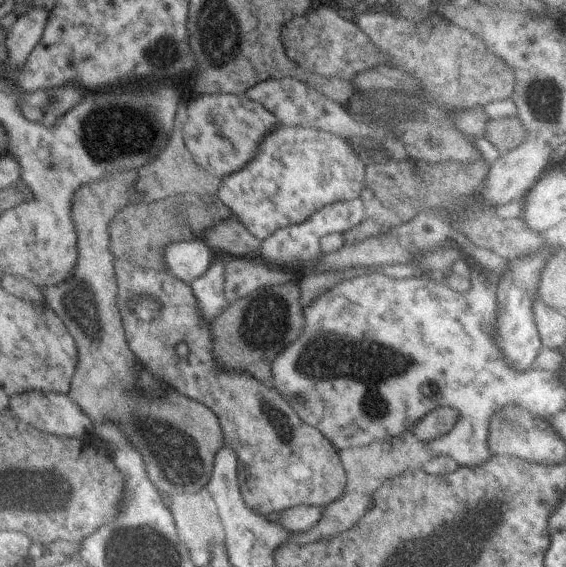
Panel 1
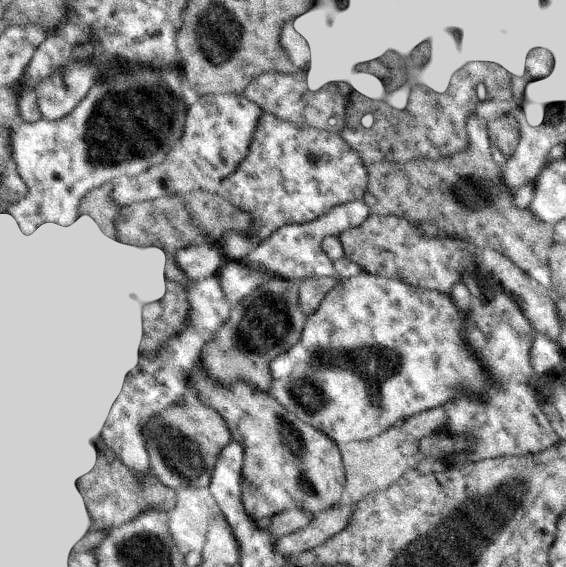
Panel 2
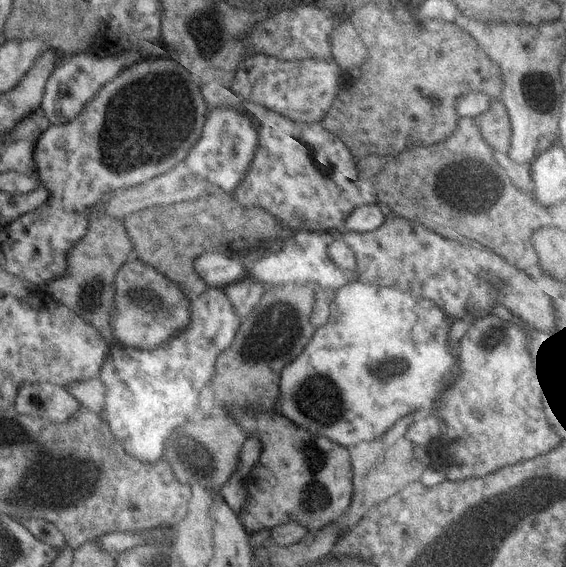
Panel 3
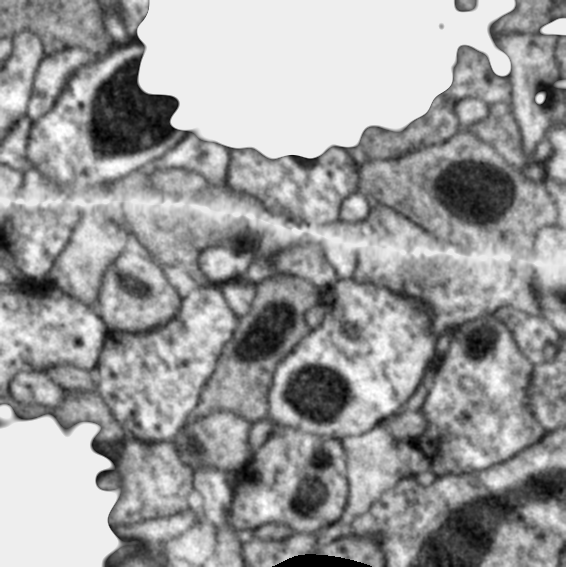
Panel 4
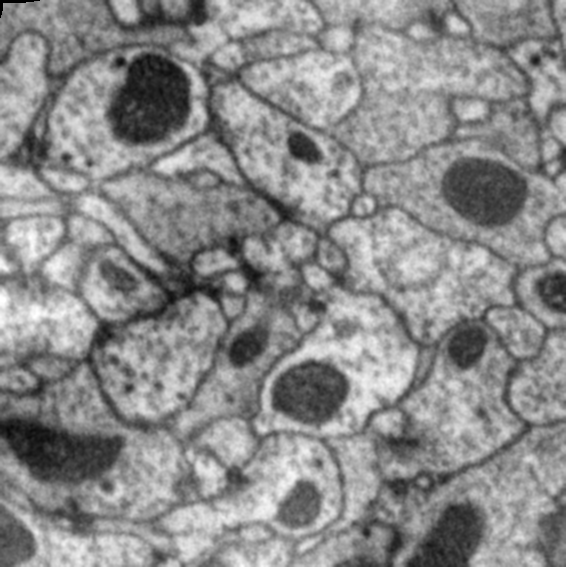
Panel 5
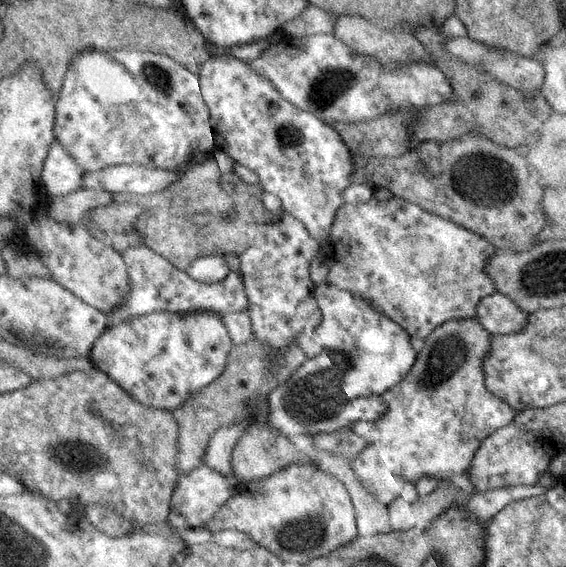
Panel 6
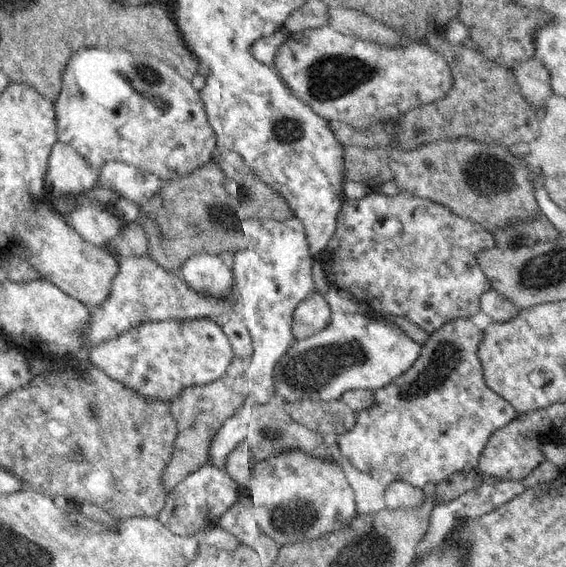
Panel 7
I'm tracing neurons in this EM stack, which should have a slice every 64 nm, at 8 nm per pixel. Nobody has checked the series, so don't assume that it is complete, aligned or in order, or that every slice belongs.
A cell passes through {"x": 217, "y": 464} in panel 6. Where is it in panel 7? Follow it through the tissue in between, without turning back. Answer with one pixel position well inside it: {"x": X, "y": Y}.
{"x": 275, "y": 266}

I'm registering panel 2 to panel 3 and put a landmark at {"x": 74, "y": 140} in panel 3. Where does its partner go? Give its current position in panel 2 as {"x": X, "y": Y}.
{"x": 64, "y": 134}

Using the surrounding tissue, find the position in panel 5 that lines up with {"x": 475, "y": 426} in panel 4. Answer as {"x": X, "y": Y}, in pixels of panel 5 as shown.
{"x": 468, "y": 426}

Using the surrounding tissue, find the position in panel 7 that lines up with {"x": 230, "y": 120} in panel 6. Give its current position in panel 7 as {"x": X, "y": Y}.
{"x": 232, "y": 116}

